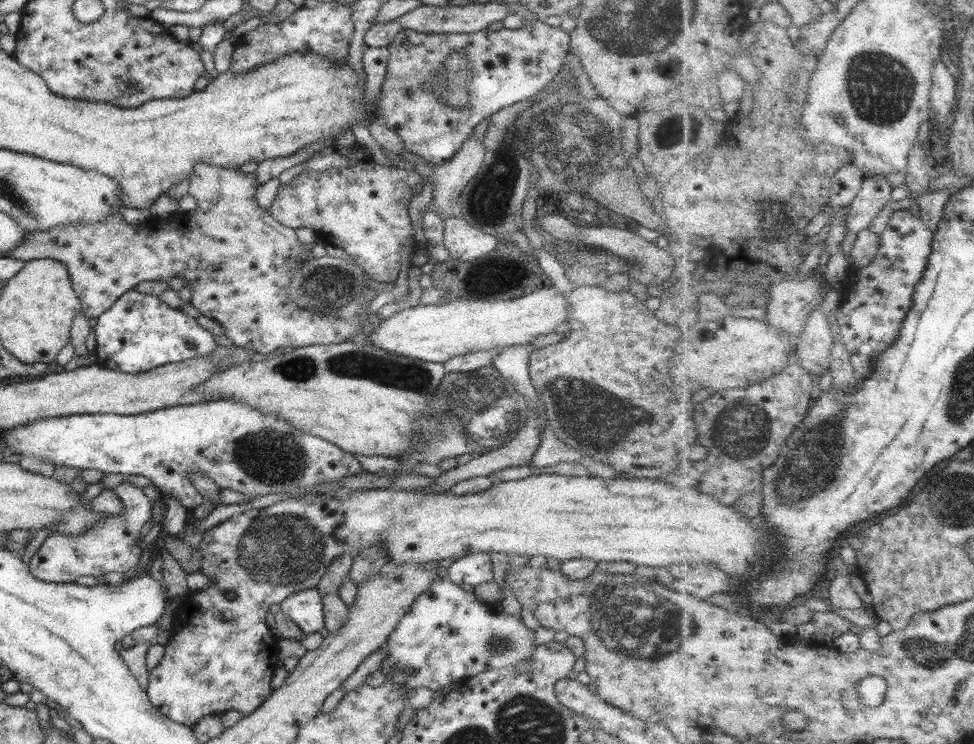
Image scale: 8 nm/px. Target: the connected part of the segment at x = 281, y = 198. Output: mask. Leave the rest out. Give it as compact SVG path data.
M367 160L367 161L365 161L365 162L360 162L360 163L359 163L359 164L352 164L352 165L351 165L351 166L346 166L346 167L345 167L345 168L328 168L328 169L327 169L327 170L303 170L303 171L302 171L302 172L301 172L301 173L299 173L299 174L297 174L297 175L295 175L295 176L294 176L294 177L293 177L293 179L291 179L291 182L289 182L289 184L285 184L285 185L279 185L279 187L278 187L278 188L277 188L277 192L276 192L276 195L275 195L275 196L274 196L274 199L273 199L273 201L272 201L272 203L271 203L271 206L270 206L270 207L269 207L269 208L268 208L268 209L267 209L267 211L268 211L268 213L269 213L269 214L270 214L270 215L271 215L271 216L272 216L272 217L273 217L273 218L274 218L274 219L275 219L275 220L276 220L276 221L277 221L277 222L279 222L279 224L281 224L281 226L286 226L286 227L287 227L287 228L291 228L291 229L295 229L295 228L310 228L310 229L311 229L311 230L312 230L312 231L314 231L314 232L315 232L315 234L317 234L317 236L319 236L319 239L320 239L320 242L321 242L321 243L323 243L323 244L325 244L325 243L327 243L327 244L333 244L333 245L334 245L334 246L337 246L337 248L341 248L341 250L344 250L344 251L345 251L345 254L347 254L347 256L349 256L349 258L351 258L351 260L353 260L353 262L355 262L355 264L356 264L356 265L357 265L357 266L358 266L358 267L359 267L359 268L360 268L360 269L361 269L361 270L362 270L362 271L363 271L363 272L366 272L366 274L367 274L367 276L368 276L368 278L369 278L369 279L371 279L371 281L375 281L375 282L391 282L391 281L394 281L394 280L395 280L395 278L397 278L397 272L399 272L399 252L400 252L400 248L401 248L401 246L402 246L402 245L403 245L403 244L404 244L404 243L405 243L405 242L406 242L406 237L407 237L407 236L408 236L408 235L409 235L409 236L411 236L411 239L412 239L412 242L414 242L414 241L413 241L413 237L412 237L412 235L411 235L411 231L412 231L412 230L411 230L411 227L410 227L410 225L409 225L409 223L410 223L410 222L409 222L409 216L408 216L408 215L407 215L407 206L408 206L408 204L409 204L409 201L410 201L410 199L411 199L411 198L410 198L410 196L409 196L409 193L410 193L410 192L417 192L417 193L418 193L418 192L419 192L419 191L421 191L421 188L422 188L422 183L423 183L423 180L422 180L422 179L421 179L421 178L420 178L420 177L419 177L419 176L418 176L418 175L417 175L417 174L416 174L416 173L414 173L414 172L413 172L413 171L412 171L412 169L410 169L410 171L407 171L407 169L405 169L405 168L403 168L403 167L402 167L402 166L401 166L401 165L399 165L399 166L397 166L397 169L393 169L393 167L384 167L384 166L383 166L383 165L379 165L379 164L376 164L376 163L374 163L374 162L373 162L373 161L372 161L372 160Z

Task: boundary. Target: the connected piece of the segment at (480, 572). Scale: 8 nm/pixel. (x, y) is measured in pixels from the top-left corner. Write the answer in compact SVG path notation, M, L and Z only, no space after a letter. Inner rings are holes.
M478 552L456 558L447 568L446 575L456 585L483 584L492 580L491 561L488 553Z

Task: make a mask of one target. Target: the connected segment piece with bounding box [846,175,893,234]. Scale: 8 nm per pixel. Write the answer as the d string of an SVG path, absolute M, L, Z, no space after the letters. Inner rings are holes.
M883 175L866 177L862 190L847 210L846 227L848 231L857 234L860 230L869 228L873 218L877 220L879 212L889 204L891 199L891 184Z

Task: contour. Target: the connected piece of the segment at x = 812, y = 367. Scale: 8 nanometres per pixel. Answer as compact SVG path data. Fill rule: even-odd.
M821 310L811 311L808 324L800 337L801 346L796 355L809 374L823 376L829 371L834 349L834 334L831 320Z

